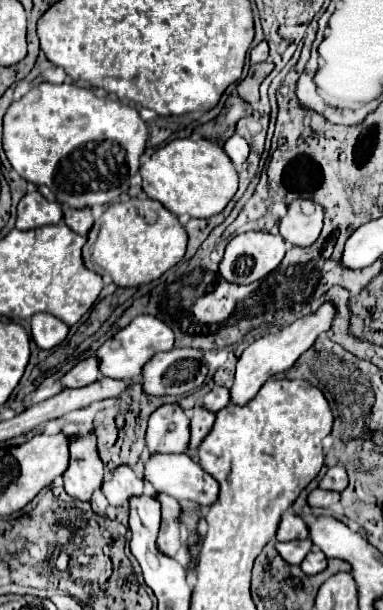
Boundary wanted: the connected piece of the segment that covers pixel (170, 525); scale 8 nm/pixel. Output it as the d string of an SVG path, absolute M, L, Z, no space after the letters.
M156 494L156 498L160 500L162 504L162 524L160 524L160 532L158 532L158 550L164 554L164 556L170 556L174 558L180 550L180 524L178 524L178 512L180 512L180 506L174 498L170 496L162 496L162 494Z

